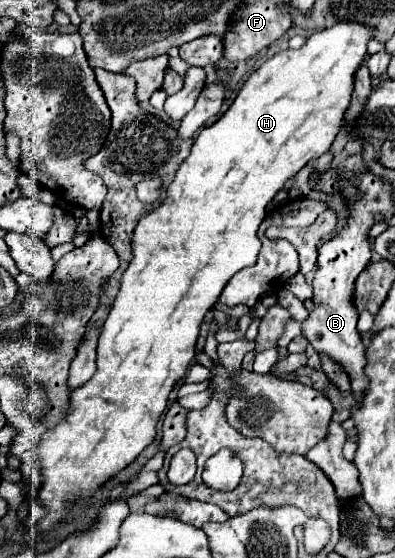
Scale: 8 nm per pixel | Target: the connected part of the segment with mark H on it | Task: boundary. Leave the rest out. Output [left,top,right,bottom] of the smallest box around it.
[28,23,374,537]

